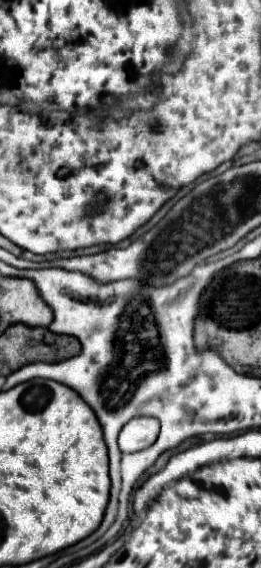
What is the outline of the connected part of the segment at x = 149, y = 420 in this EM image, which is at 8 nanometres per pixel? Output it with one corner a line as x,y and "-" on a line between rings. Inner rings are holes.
134,417
130,419
120,435
118,435
118,445
124,453
136,453
146,447
150,447
160,431
160,423
154,417

